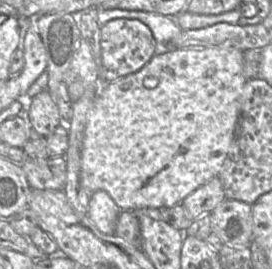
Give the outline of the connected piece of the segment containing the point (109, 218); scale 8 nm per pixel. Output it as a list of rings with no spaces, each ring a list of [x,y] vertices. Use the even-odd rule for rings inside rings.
[[[103,190],[91,193],[87,215],[103,234],[114,234],[121,209]]]

